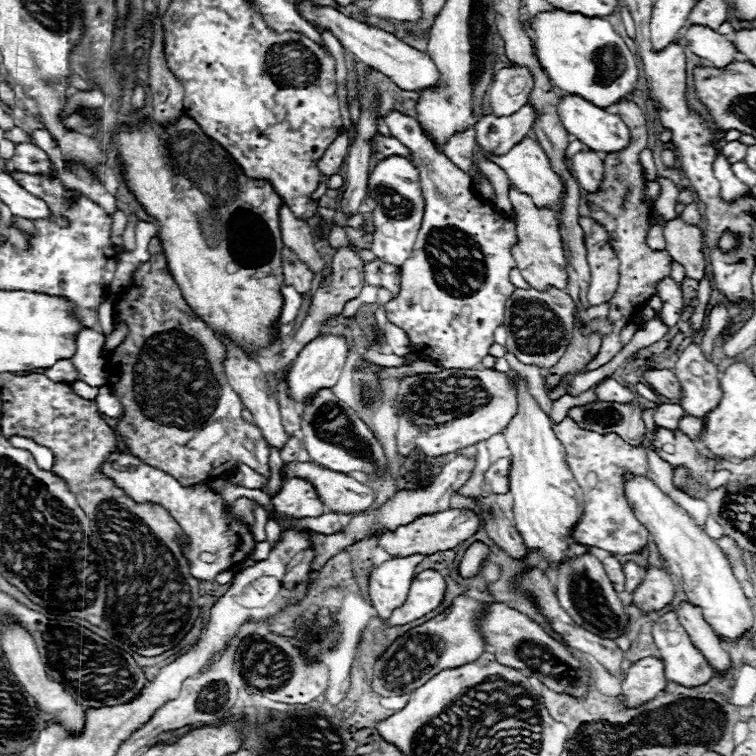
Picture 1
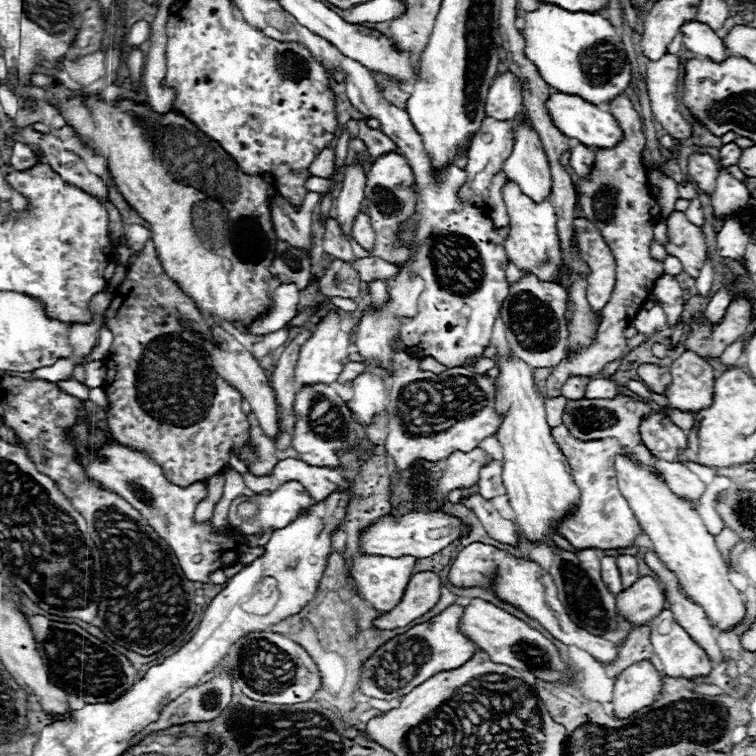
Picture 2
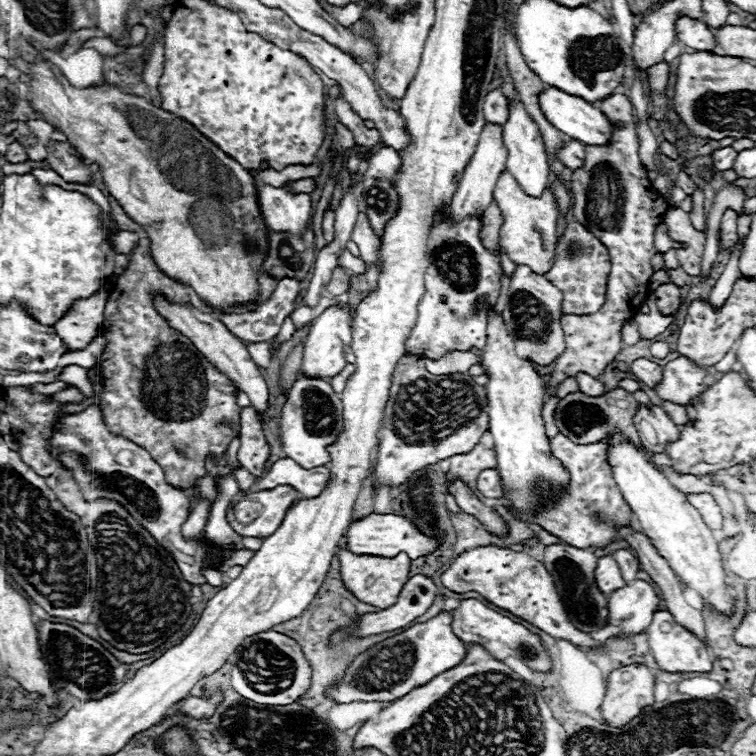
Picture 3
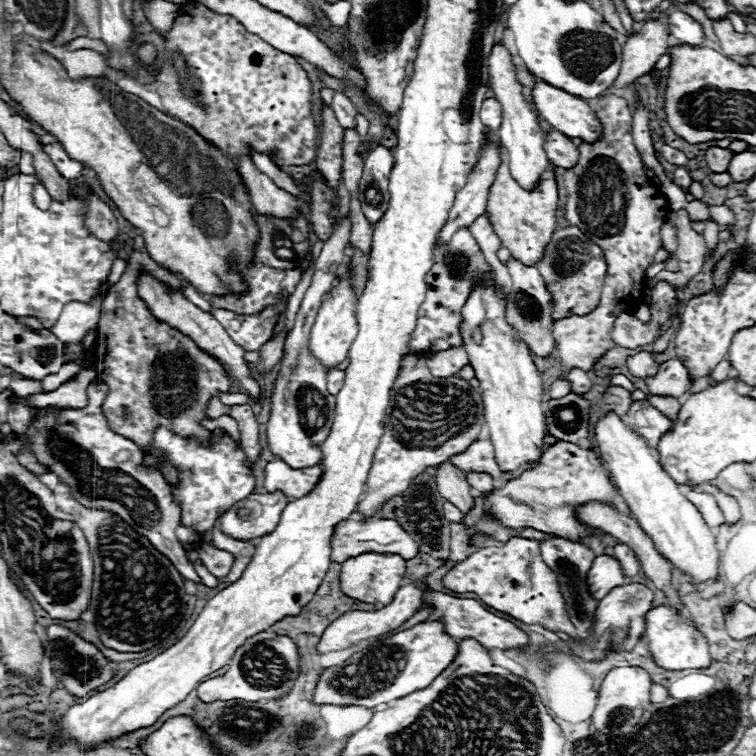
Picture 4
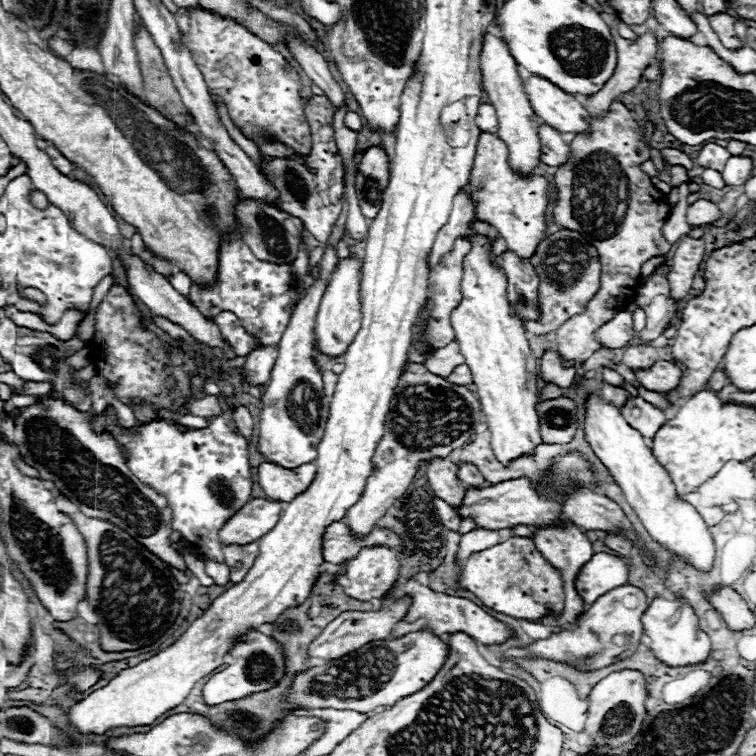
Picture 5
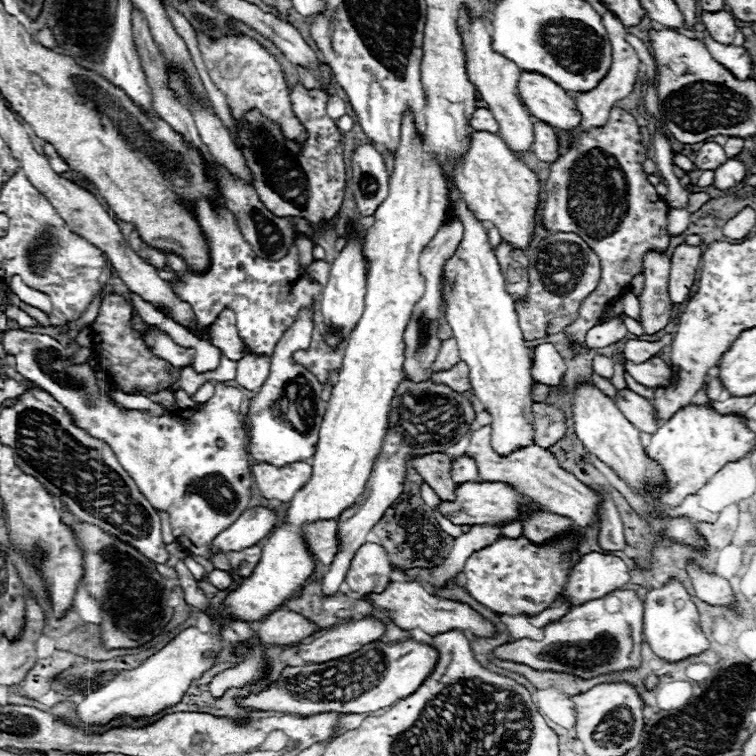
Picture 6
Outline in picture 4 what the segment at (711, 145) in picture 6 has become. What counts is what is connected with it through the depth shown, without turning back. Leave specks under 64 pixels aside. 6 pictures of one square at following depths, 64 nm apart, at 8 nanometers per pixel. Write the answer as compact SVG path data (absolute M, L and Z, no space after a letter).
M708 148L706 150L706 164L712 172L726 172L728 170L728 162L732 160L734 152L728 148Z

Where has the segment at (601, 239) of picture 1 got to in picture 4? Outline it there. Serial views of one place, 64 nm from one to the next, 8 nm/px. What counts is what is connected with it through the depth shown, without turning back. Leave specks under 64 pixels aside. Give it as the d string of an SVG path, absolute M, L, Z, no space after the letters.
M566 226L556 230L552 242L546 246L544 260L536 268L540 270L548 290L554 294L554 320L582 316L598 306L608 264L604 250L600 250L600 246L596 246L580 228Z

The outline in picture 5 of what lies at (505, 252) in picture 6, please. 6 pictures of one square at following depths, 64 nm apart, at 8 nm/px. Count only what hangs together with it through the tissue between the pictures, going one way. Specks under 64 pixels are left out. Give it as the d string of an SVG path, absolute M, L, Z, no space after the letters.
M504 252L500 256L502 268L508 278L508 302L514 314L522 320L538 320L540 314L540 296L538 286L540 278L536 276L534 266L528 260L518 258L514 252Z

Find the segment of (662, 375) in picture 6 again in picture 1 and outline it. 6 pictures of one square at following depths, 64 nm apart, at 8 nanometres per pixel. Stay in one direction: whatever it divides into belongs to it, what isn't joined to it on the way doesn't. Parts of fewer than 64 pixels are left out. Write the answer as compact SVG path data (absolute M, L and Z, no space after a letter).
M690 344L676 362L674 374L682 386L684 400L682 408L696 416L704 418L710 410L714 410L722 398L720 390L720 372L716 364L706 360L698 348L698 344Z

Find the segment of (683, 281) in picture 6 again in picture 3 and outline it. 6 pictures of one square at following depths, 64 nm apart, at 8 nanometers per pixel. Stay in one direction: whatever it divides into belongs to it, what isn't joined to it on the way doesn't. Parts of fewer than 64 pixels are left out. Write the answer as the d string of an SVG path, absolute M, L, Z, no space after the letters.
M670 208L668 214L664 214L664 224L668 226L670 238L676 242L676 256L680 268L690 276L698 276L706 234L702 230L696 230L690 224L688 214L680 208Z

